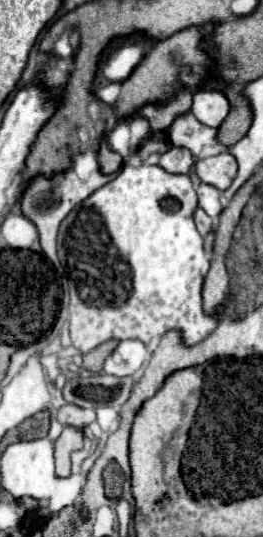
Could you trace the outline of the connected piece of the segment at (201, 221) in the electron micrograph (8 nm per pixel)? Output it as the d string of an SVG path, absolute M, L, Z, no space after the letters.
M198 207L196 213L194 213L194 221L196 221L196 227L198 227L198 233L200 233L200 235L206 235L208 231L214 229L214 221L212 221L200 207Z

